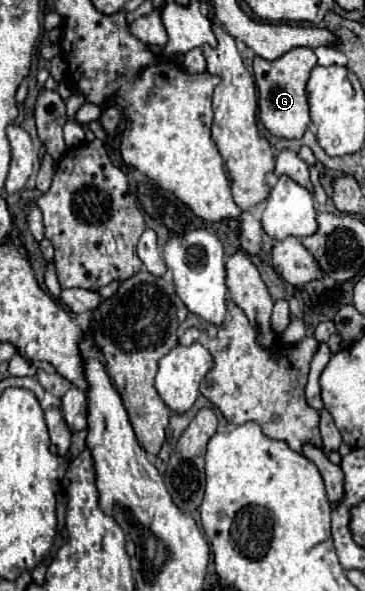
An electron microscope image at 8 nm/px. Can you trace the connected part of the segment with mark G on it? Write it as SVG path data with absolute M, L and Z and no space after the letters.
M294 47L292 51L286 51L282 57L274 61L254 57L252 69L258 87L260 119L272 135L286 139L300 139L308 129L310 115L306 99L306 81L314 65L316 65L316 55L310 47Z

